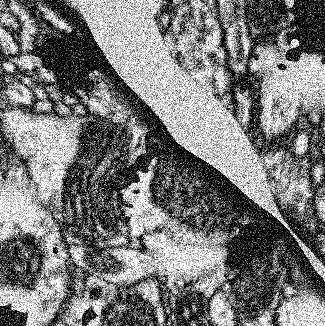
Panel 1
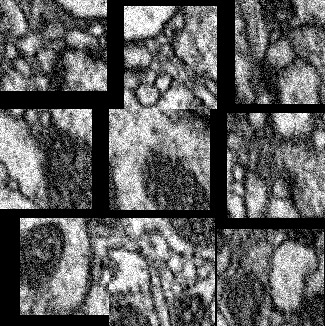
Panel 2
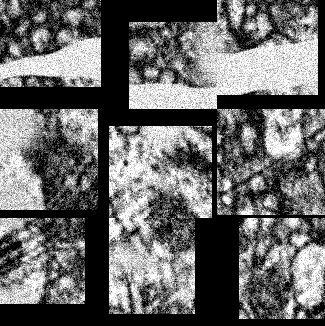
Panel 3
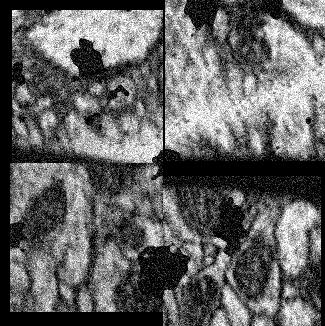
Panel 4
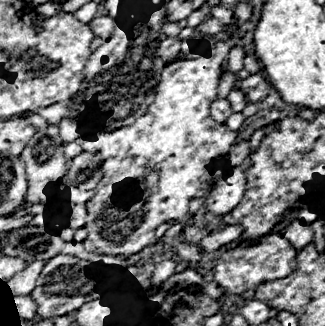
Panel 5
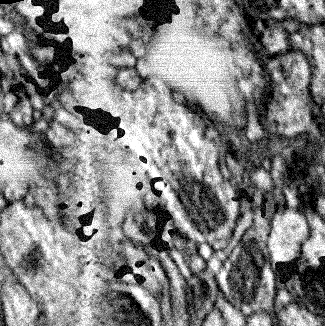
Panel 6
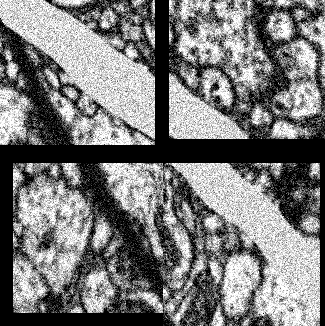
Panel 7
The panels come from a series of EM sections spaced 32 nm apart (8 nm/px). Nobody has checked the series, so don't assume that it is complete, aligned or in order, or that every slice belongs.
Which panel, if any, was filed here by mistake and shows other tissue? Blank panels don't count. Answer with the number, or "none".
none

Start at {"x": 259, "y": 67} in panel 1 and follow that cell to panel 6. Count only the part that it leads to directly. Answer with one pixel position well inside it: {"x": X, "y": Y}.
{"x": 276, "y": 41}

